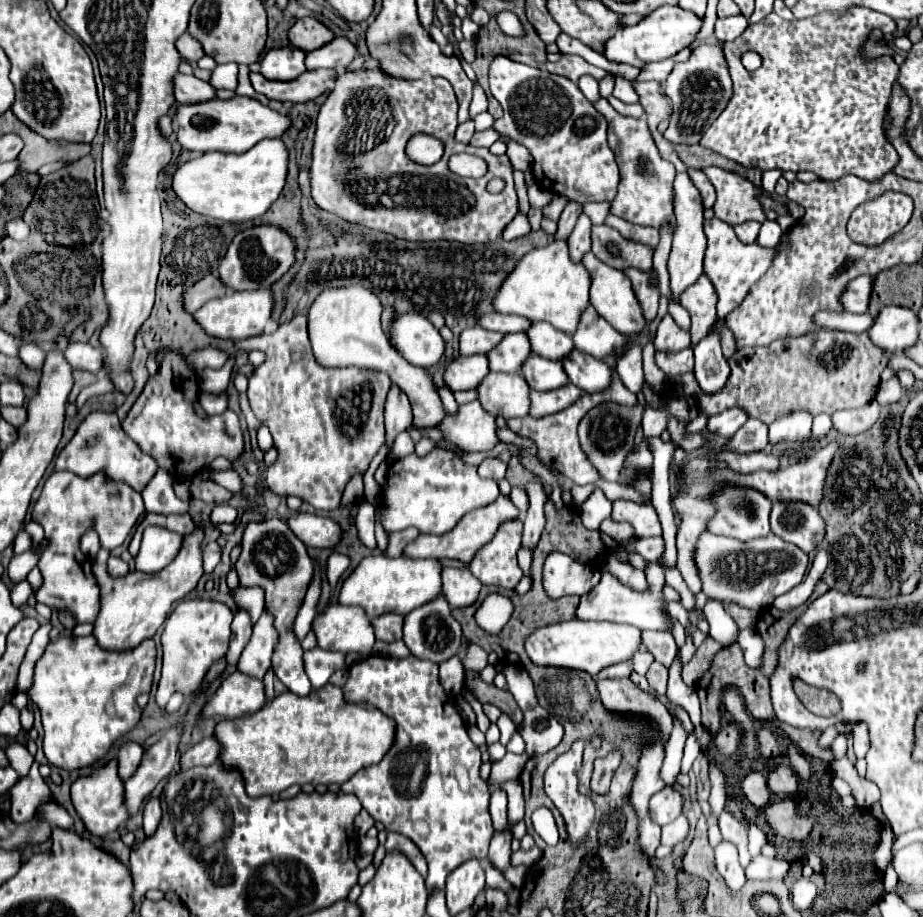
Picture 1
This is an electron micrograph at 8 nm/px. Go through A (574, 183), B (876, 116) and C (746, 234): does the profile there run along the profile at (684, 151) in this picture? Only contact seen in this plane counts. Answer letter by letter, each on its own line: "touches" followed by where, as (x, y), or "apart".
A: apart
B: touches (705, 147)
C: apart

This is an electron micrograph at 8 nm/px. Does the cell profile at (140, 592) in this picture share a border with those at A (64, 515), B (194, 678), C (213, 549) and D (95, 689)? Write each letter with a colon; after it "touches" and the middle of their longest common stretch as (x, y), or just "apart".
A: touches (99, 589)
B: touches (172, 608)
C: touches (202, 560)
D: touches (118, 649)

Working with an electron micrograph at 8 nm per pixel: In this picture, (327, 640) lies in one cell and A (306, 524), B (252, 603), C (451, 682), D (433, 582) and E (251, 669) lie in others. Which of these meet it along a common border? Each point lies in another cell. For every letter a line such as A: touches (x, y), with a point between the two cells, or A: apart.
A: apart
B: apart
C: apart
D: touches (356, 605)
E: apart

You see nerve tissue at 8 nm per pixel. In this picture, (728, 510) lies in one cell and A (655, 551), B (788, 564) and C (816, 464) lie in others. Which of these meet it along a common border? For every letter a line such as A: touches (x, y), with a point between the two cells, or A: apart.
A: apart
B: touches (736, 538)
C: touches (759, 493)

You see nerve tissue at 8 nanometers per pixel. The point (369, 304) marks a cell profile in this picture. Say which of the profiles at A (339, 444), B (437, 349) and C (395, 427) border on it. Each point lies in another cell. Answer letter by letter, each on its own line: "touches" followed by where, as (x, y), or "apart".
A: touches (341, 366)
B: touches (401, 354)
C: touches (408, 400)

